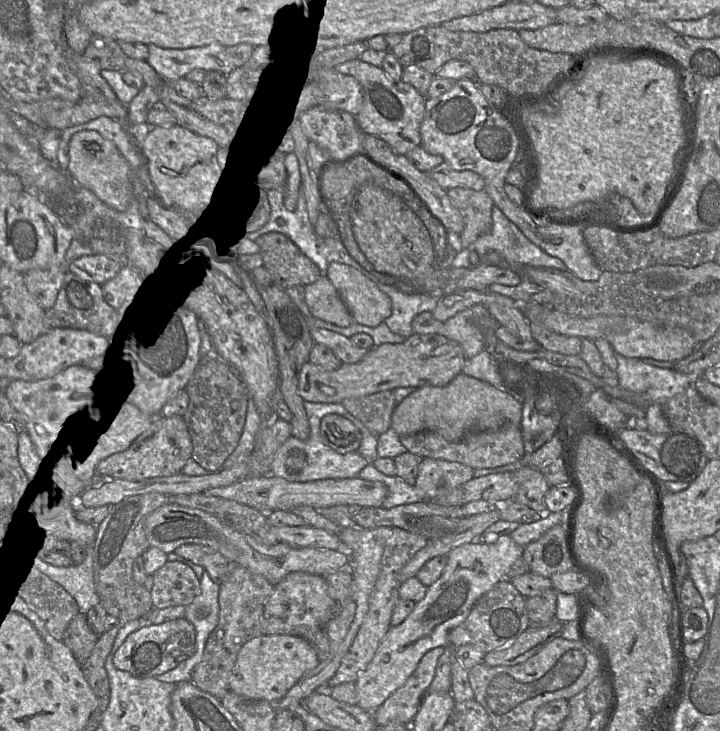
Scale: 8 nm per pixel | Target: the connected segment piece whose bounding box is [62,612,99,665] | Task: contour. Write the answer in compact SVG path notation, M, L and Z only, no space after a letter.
M79 612L70 621L62 641L82 665L90 657L98 637L89 626L86 614Z

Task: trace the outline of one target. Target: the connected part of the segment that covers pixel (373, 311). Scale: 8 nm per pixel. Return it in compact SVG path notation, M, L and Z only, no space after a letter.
M332 261L325 272L354 322L376 327L392 313L390 297L354 267Z

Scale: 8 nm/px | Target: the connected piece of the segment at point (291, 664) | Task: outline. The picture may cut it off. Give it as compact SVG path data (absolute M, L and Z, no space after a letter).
M262 634L246 642L239 651L229 682L230 691L246 699L277 703L319 662L313 646L302 637Z

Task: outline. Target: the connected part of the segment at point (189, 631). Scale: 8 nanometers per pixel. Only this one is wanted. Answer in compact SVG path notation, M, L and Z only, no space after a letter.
M178 618L162 624L144 625L128 635L113 656L114 666L121 671L139 678L155 677L176 668L194 655L196 651L196 631L186 618Z

